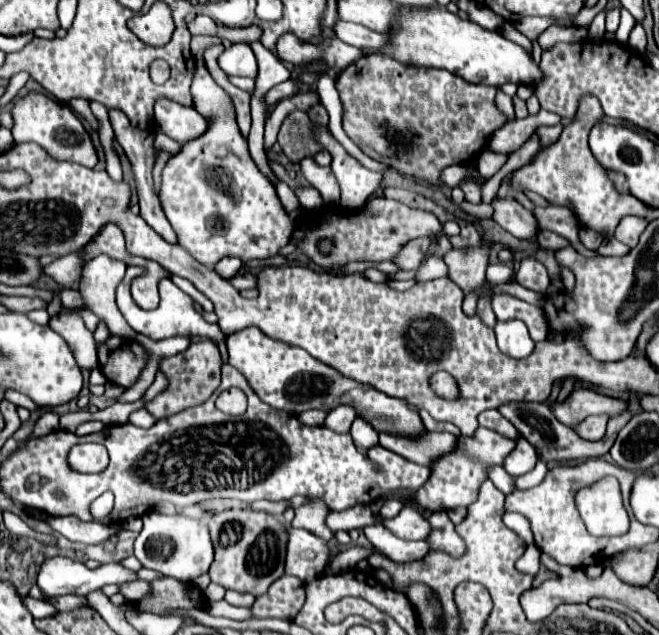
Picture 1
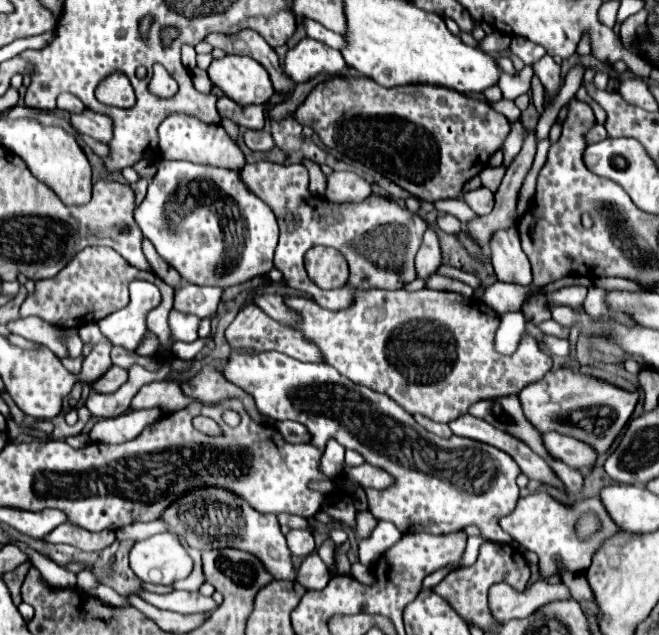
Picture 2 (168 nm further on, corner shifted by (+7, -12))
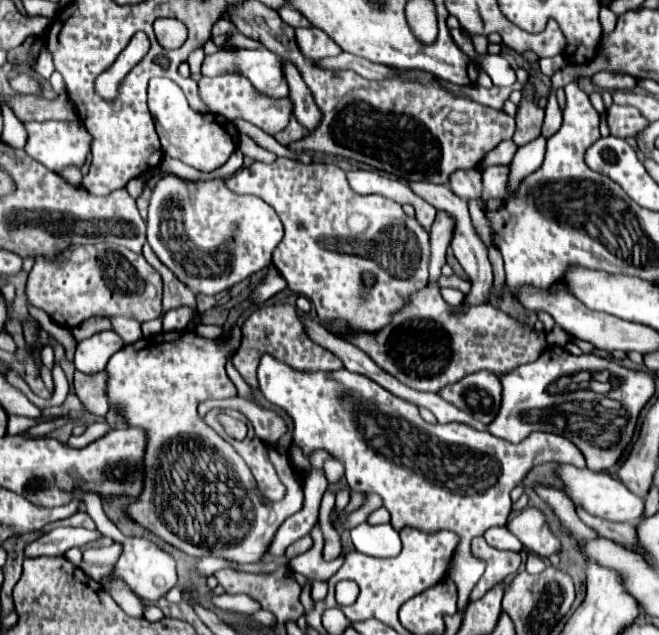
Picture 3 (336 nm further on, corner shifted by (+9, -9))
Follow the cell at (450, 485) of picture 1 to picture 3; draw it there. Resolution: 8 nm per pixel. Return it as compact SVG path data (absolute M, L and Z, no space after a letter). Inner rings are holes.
M264 355L258 367L258 381L262 395L288 413L294 423L294 443L298 443L306 453L312 449L324 449L334 455L346 469L346 479L352 491L378 493L384 501L384 507L390 511L390 523L394 529L402 527L418 527L422 531L440 531L448 529L458 533L460 543L457 546L455 567L450 579L458 587L458 609L464 611L468 605L468 595L474 589L476 581L482 577L482 563L470 551L470 541L476 535L484 535L486 529L494 525L506 525L510 515L510 491L522 481L522 477L540 463L572 463L576 467L586 467L584 457L572 441L566 437L558 437L554 433L530 433L522 443L508 445L506 441L498 441L498 437L488 431L478 431L470 425L462 423L426 423L418 415L418 407L412 403L390 395L378 383L362 377L358 373L350 373L348 369L338 369L332 373L322 371L294 371L288 365L282 365L274 357Z

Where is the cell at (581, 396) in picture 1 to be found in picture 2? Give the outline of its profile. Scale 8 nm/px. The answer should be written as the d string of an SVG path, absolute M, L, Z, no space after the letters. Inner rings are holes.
M572 368L548 372L542 380L528 384L518 398L522 402L526 418L540 432L560 432L566 436L574 436L594 446L598 454L610 448L614 438L620 434L624 424L632 416L634 406L638 402L636 392L624 392L612 384L582 376Z

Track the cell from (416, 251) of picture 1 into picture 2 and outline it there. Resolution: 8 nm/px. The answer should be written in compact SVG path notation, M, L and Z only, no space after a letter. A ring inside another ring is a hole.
M426 230L424 242L416 254L416 274L420 278L428 278L440 266L440 246L434 230Z

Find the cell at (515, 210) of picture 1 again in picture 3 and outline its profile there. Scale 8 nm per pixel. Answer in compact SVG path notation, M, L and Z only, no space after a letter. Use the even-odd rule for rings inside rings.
M468 169L468 171L458 171L454 177L450 177L448 185L458 197L462 199L482 199L482 175L478 169Z

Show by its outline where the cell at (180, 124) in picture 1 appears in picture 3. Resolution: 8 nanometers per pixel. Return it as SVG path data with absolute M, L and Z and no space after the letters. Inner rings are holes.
M152 79L147 90L147 103L156 123L156 133L162 143L162 151L168 157L180 159L182 163L210 173L220 169L230 155L236 151L236 127L234 123L214 113L196 113L190 109L182 89L170 79Z

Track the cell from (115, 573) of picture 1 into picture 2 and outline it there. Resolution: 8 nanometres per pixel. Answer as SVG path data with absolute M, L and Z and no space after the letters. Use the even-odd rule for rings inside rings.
M142 590L142 592L138 592L138 596L160 610L170 610L170 612L178 612L178 614L196 614L196 612L206 612L206 610L216 608L216 602L212 598L204 598L198 592L174 590L170 594L152 594L152 592Z

